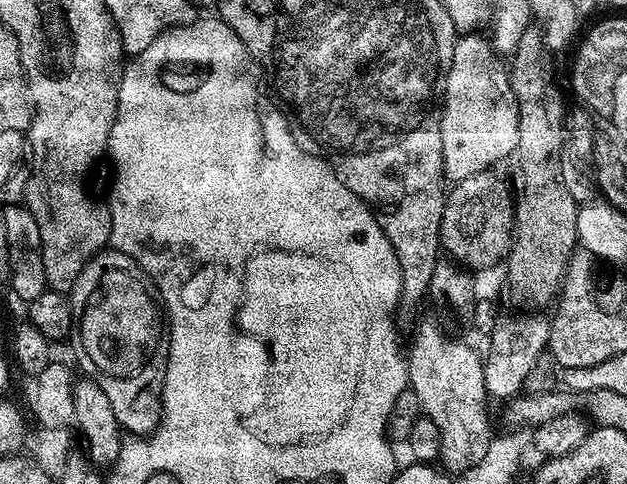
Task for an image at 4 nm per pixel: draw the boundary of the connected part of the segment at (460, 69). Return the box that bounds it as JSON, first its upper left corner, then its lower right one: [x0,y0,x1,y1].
[442,33,520,181]

